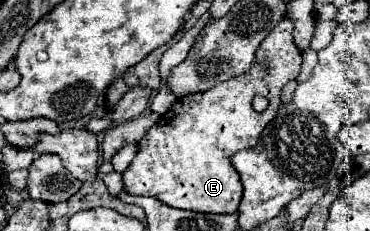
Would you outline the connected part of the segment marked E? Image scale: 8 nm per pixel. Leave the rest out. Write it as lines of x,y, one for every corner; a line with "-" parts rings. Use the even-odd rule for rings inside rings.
283,17
275,29
263,39
255,53
253,67
243,73
241,77
233,77
229,81
223,81
221,85
215,85
209,91
203,93
189,93
173,103
173,107
159,117
159,121
145,133
145,137
139,141
139,151
129,165
129,169
123,173
125,189
131,195
147,195
157,197
161,203
175,207
175,209
187,209
187,211
199,211
199,213
235,213
241,201
243,185
239,181
237,171
229,163
231,153
237,153
241,149
253,149
265,129
265,125
277,115
279,109
279,95
285,83
293,81
299,75
301,67
301,53
293,43
293,21
289,17
-
255,95
263,95
269,99
269,107
263,113
255,113
251,107
251,101

